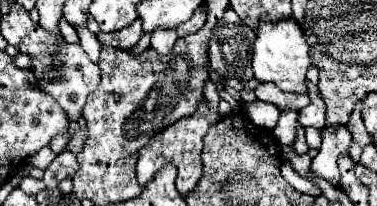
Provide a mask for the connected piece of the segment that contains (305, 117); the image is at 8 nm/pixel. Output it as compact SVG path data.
M307 82L307 94L311 98L309 106L305 106L303 110L299 110L299 124L305 126L313 126L317 130L321 130L325 126L325 102L319 94L317 84Z

